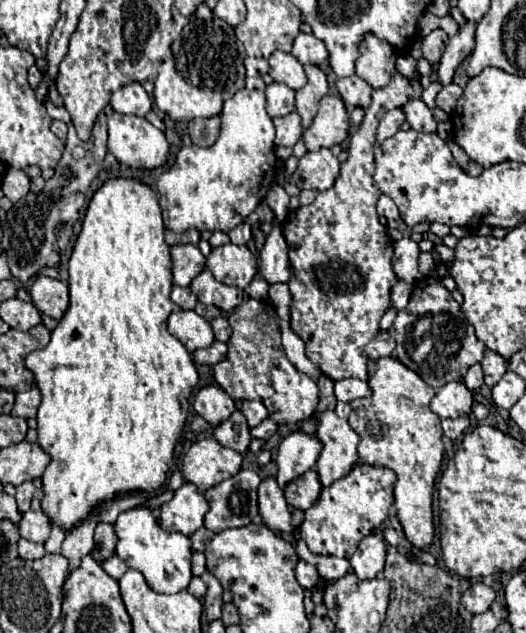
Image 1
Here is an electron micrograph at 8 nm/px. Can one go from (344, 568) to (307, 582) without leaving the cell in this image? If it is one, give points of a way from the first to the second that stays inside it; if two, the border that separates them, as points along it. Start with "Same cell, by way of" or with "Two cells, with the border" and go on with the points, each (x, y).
Two cells, with the border (301, 559), (304, 562), (307, 562), (308, 564), (313, 564), (318, 569), (318, 572), (321, 576), (321, 582)

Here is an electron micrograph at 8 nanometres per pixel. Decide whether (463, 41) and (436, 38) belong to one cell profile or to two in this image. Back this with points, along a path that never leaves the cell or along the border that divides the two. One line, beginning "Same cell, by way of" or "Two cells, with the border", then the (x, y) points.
Two cells, with the border (435, 67), (440, 63), (440, 58), (442, 58), (443, 51), (446, 49), (447, 43), (449, 42), (449, 38)

